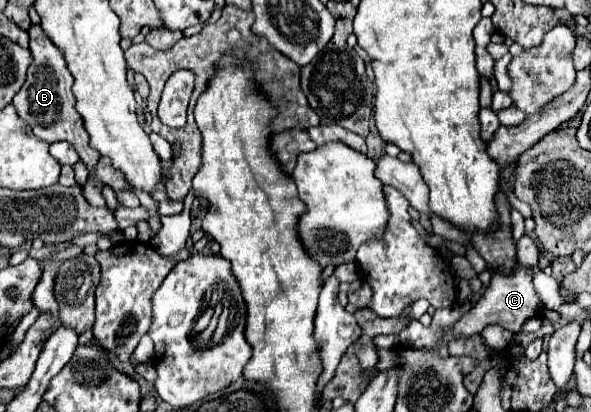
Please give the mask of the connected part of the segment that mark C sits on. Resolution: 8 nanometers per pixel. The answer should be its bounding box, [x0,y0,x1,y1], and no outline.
[443,270,543,344]

